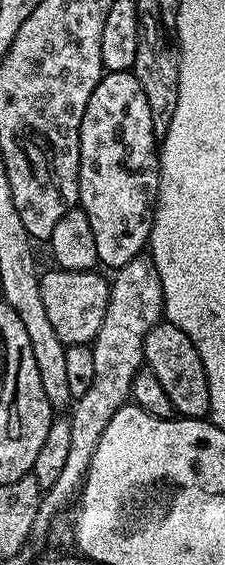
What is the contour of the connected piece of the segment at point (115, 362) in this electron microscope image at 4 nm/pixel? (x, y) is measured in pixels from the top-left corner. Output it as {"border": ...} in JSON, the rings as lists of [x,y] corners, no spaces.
{"border":[[[142,256],[131,260],[112,275],[107,316],[103,318],[103,324],[91,343],[95,356],[95,376],[91,380],[91,388],[87,388],[87,392],[83,392],[83,396],[79,396],[68,411],[71,449],[63,473],[41,495],[39,512],[33,525],[34,539],[39,540],[48,532],[49,525],[56,520],[60,510],[68,506],[70,509],[76,503],[89,471],[91,456],[95,456],[95,447],[99,445],[103,431],[107,429],[107,424],[111,424],[111,416],[115,416],[115,412],[119,412],[119,408],[130,401],[131,380],[135,380],[135,372],[143,369],[145,361],[143,344],[147,340],[147,332],[151,332],[154,324],[162,321],[164,309],[163,288],[152,257]]]}

